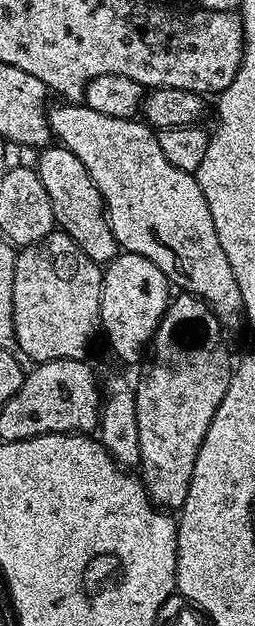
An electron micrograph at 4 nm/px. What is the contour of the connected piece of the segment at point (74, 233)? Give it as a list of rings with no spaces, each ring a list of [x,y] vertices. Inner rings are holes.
[[[48,146],[38,153],[37,171],[41,178],[41,186],[45,186],[45,194],[49,194],[49,202],[53,206],[53,214],[58,231],[65,233],[91,261],[106,266],[119,255],[121,249],[113,238],[113,230],[109,226],[107,208],[103,205],[101,194],[89,178],[81,158],[73,154],[73,150],[62,146]]]

